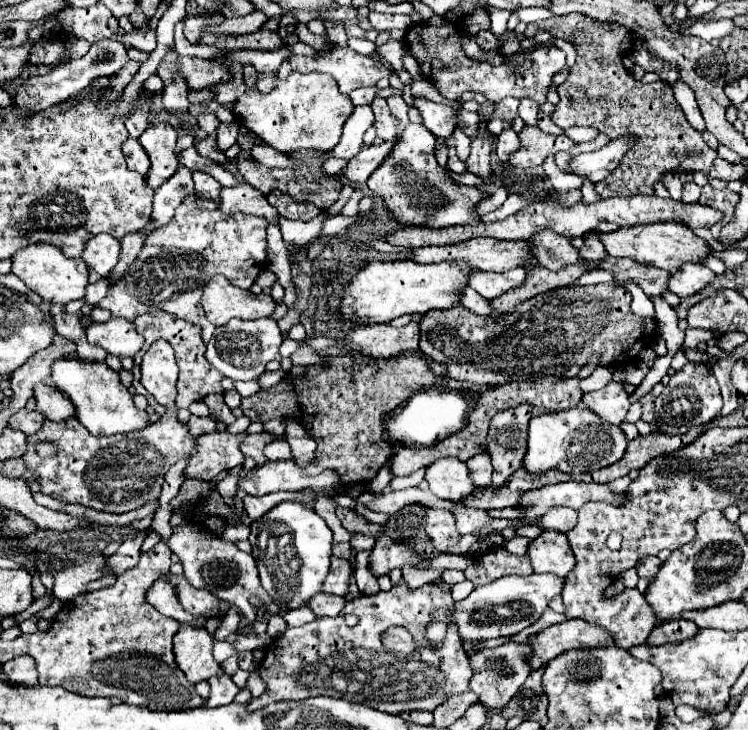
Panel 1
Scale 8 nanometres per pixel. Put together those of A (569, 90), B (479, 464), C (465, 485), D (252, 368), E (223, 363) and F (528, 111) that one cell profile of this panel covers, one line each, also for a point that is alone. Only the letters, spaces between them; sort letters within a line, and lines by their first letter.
A
B
C
D E
F

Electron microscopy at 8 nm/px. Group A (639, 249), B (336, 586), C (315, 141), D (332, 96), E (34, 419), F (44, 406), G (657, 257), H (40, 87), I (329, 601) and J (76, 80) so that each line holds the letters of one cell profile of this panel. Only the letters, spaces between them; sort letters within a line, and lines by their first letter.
A G
B
C D
E
F
H J
I

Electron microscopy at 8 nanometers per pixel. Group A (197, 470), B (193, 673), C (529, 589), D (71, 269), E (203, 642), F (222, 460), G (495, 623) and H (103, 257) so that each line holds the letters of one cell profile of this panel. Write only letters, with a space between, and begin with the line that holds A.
A F
B E
C G
D
H

